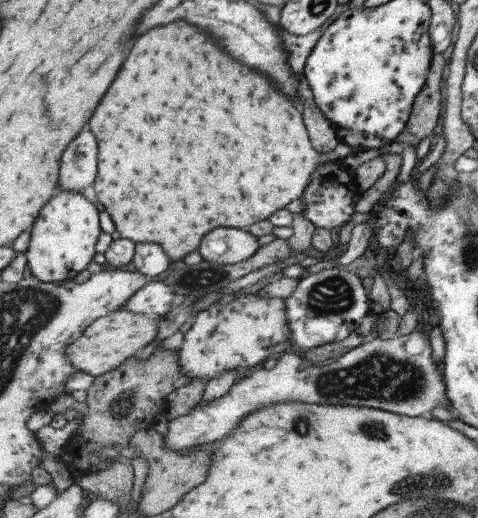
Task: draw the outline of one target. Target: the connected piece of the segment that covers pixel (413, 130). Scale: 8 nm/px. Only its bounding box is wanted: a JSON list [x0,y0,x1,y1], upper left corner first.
[395,54,447,150]

